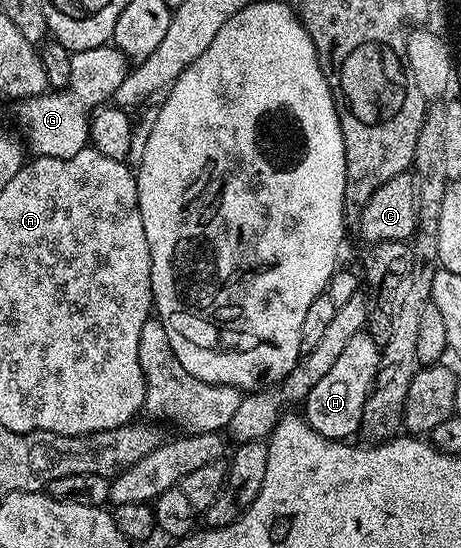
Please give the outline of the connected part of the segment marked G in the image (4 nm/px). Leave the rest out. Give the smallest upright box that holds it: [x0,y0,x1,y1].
[18,44,129,158]

